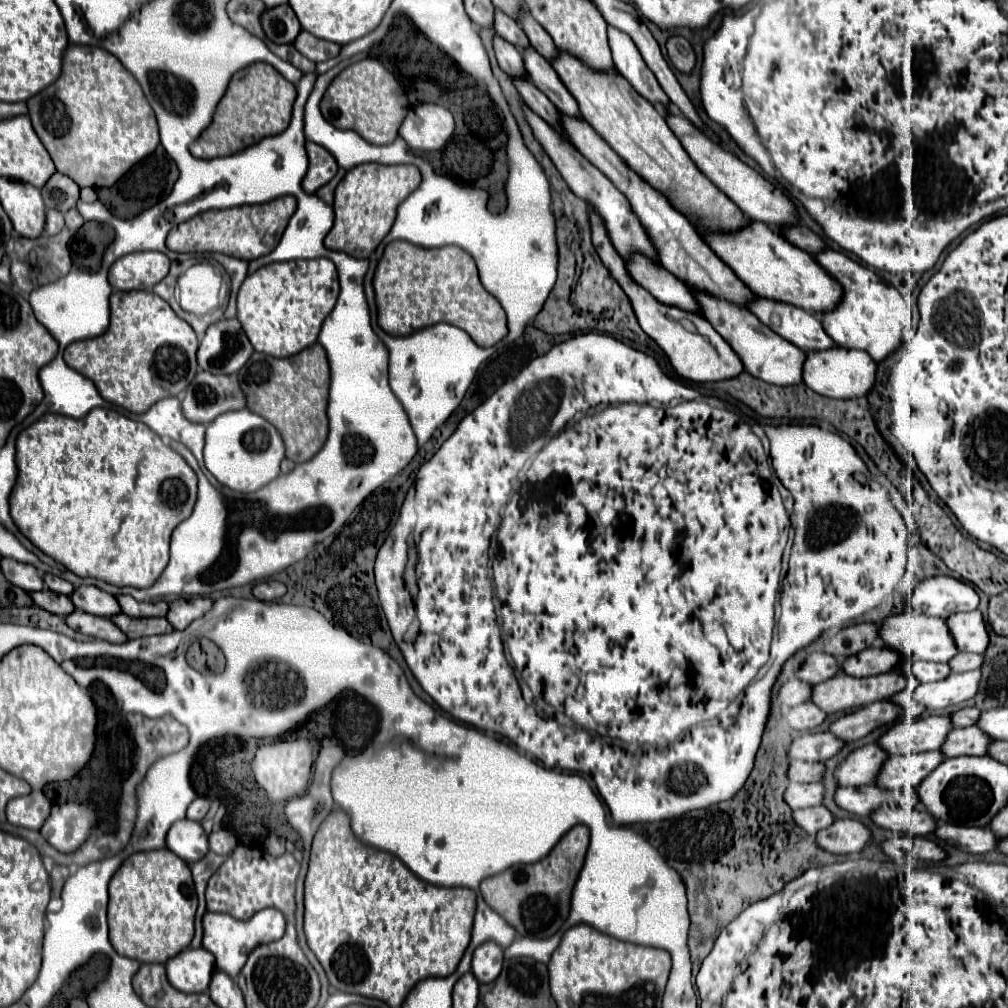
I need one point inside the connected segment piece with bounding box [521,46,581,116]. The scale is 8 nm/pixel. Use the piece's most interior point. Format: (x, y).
(542, 75)

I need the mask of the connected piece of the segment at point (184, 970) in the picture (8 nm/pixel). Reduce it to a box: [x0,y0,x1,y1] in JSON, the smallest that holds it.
[165,948,215,992]

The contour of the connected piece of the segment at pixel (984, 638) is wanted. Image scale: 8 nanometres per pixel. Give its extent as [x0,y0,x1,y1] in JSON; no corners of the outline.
[947,610,989,654]

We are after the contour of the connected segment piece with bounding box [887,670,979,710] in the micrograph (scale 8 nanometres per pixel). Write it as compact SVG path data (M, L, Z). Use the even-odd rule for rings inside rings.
M979 670L963 672L963 674L951 672L951 676L947 676L947 680L919 684L919 688L915 688L915 692L897 692L895 696L891 696L887 700L901 708L907 704L907 700L915 700L915 702L923 704L927 710L943 710L947 706L961 704L961 702L973 698L973 694L977 692L977 686L979 686Z

